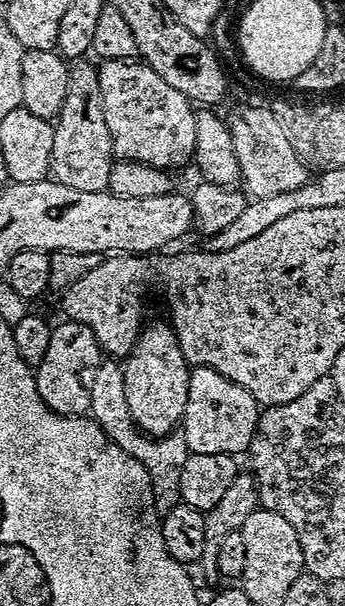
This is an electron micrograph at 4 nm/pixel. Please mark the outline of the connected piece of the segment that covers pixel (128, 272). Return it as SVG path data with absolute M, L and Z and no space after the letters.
M139 255L104 257L97 267L80 274L78 279L62 291L64 311L73 324L88 327L96 343L108 357L124 357L132 350L134 336L140 323L140 298L152 279L147 258Z

